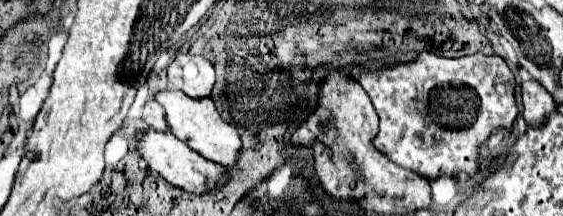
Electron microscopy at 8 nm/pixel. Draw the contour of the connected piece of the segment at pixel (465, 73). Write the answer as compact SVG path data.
M423 50L411 62L385 66L379 70L367 64L353 64L351 74L363 86L379 116L379 132L373 138L373 148L381 152L385 158L399 164L401 168L407 168L429 180L441 176L473 178L481 170L479 148L489 140L493 132L497 130L511 132L513 122L519 114L515 102L515 88L517 88L515 76L509 70L507 62L497 54L493 56L471 54L463 58L445 58L429 50Z

